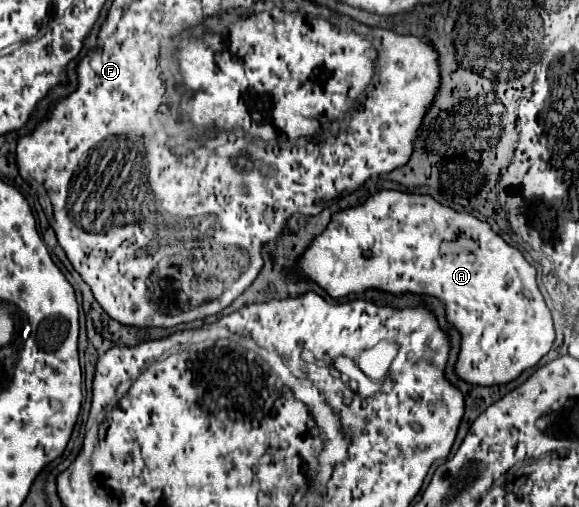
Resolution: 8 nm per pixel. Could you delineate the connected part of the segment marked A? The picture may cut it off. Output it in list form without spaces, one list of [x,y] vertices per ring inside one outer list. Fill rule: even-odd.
[[[380,191],[364,205],[336,213],[328,229],[306,249],[298,271],[308,275],[334,299],[340,299],[348,293],[362,293],[368,287],[376,287],[394,295],[416,293],[444,299],[448,321],[464,335],[456,373],[468,383],[508,383],[522,371],[536,367],[536,363],[550,351],[554,343],[552,317],[542,293],[538,291],[536,269],[516,247],[510,247],[498,233],[494,233],[488,223],[468,213],[456,213],[432,197],[408,195],[402,191]],[[466,239],[470,239],[474,245],[468,245]]]

